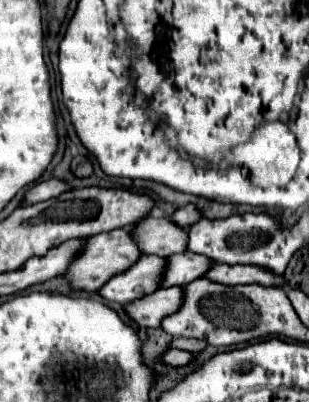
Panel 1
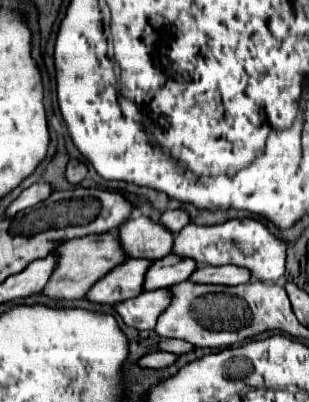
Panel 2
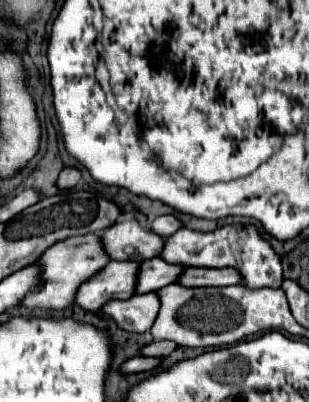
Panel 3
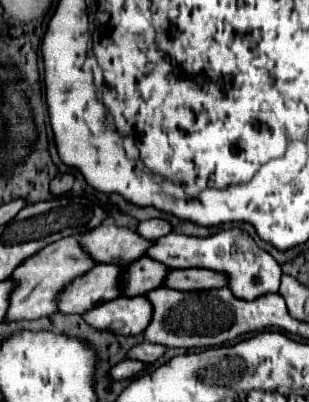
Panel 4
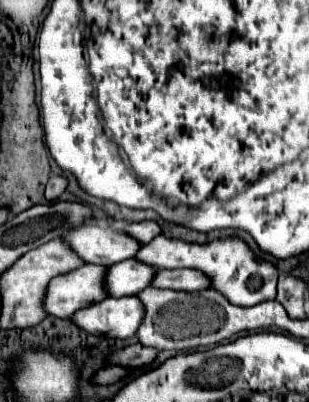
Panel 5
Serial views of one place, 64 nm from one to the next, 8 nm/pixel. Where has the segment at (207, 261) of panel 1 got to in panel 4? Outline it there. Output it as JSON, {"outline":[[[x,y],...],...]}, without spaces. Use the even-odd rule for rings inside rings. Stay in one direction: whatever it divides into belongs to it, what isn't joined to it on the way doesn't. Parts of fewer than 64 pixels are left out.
{"outline":[[[146,256],[128,264],[122,280],[124,296],[142,296],[154,288],[160,288],[168,272],[170,270],[164,264]]]}

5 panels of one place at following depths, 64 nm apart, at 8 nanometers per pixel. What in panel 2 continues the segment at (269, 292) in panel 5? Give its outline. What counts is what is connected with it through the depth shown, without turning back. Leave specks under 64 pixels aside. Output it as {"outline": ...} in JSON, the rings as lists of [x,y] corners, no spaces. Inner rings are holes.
{"outline":[[[236,218],[214,226],[188,224],[176,234],[174,240],[174,254],[178,256],[188,256],[198,260],[198,264],[210,264],[210,266],[222,266],[222,264],[244,266],[252,272],[256,280],[272,282],[272,284],[284,282],[286,248],[288,242],[276,238],[270,232],[270,228],[256,218]]]}

